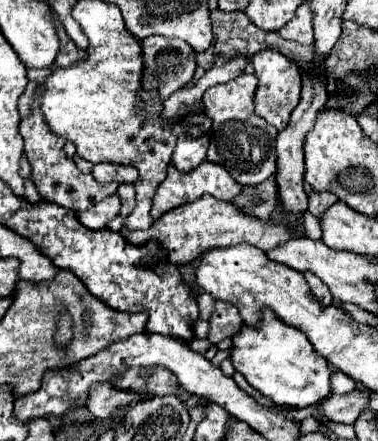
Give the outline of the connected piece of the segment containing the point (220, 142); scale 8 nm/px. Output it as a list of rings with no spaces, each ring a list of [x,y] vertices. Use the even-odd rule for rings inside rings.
[[[241,74],[227,84],[211,86],[205,96],[203,114],[213,120],[211,142],[207,150],[207,160],[223,166],[239,184],[255,186],[275,174],[275,136],[277,130],[253,112],[253,94],[257,88],[257,78],[253,74]]]

